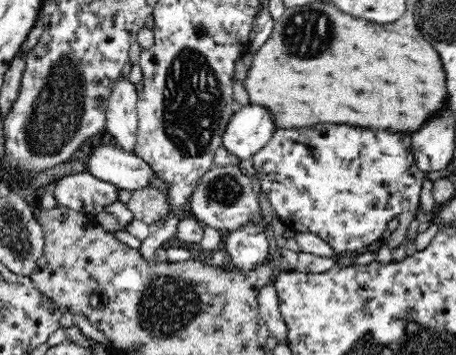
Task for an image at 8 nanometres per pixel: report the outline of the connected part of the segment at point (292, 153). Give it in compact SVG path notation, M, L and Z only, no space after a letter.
M316 124L314 126L306 126L302 128L290 128L286 130L277 129L269 140L266 146L263 146L254 156L251 156L251 161L254 170L257 172L257 178L262 184L262 191L268 197L271 207L274 208L275 214L287 226L288 229L297 232L314 232L318 234L324 242L327 242L336 253L354 252L354 250L362 250L366 246L370 246L376 240L383 240L388 234L388 222L392 218L396 218L400 212L412 212L417 210L420 205L420 193L422 184L428 174L422 172L415 163L411 151L412 133L397 132L388 130L373 130L365 127L356 127L346 124Z

